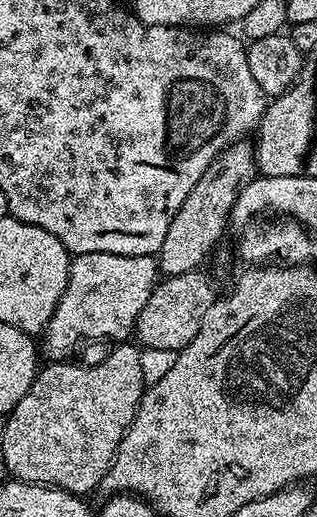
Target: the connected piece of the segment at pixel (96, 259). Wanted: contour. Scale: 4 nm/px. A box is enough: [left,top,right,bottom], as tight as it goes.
[41,253,157,361]

